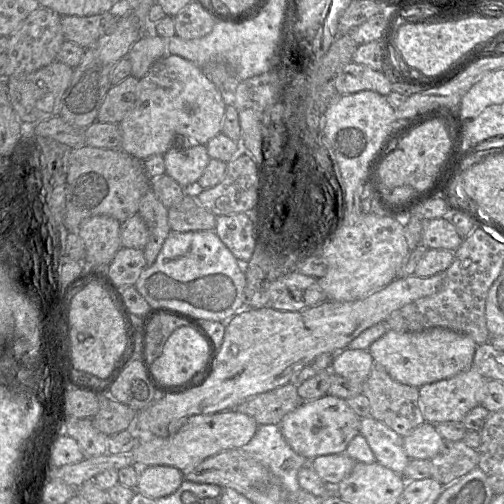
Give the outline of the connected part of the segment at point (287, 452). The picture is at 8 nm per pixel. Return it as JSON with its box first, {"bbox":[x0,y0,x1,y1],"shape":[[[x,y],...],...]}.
{"bbox":[241,425,310,501],"shape":[[[259,425],[253,438],[241,448],[278,477],[286,497],[294,501],[294,495],[300,490],[298,471],[310,460],[296,453],[288,445],[280,426]]]}

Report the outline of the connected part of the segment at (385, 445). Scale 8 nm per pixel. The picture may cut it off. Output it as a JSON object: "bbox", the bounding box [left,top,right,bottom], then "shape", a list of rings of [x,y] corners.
{"bbox":[359,417,410,474],"shape":[[[372,417],[361,418],[359,433],[366,438],[376,462],[403,474],[410,458],[405,453],[402,436]]]}

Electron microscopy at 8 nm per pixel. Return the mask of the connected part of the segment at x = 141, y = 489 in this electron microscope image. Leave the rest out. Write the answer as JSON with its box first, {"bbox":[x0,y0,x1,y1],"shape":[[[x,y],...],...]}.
{"bbox":[137,465,186,499],"shape":[[[154,465],[140,468],[137,492],[158,499],[173,494],[182,484],[186,472],[168,465]]]}

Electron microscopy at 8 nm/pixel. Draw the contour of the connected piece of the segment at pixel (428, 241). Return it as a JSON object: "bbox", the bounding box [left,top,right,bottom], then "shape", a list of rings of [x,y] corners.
{"bbox":[421,218,463,250],"shape":[[[436,218],[423,220],[423,235],[421,244],[428,249],[456,250],[463,238],[458,234],[455,226],[449,219]]]}

